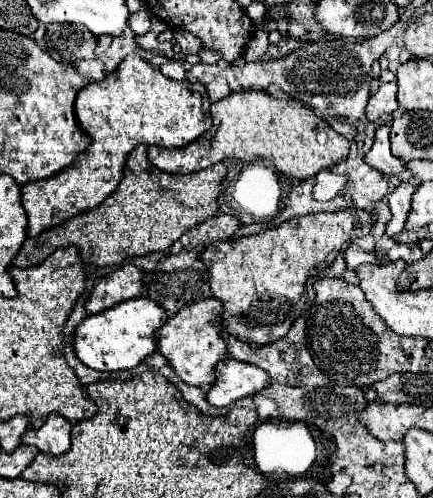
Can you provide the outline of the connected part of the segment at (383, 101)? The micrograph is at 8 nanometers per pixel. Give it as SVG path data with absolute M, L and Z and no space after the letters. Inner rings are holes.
M383 83L375 95L371 95L367 103L367 119L377 121L381 115L391 115L399 109L399 103L395 99L397 83Z

